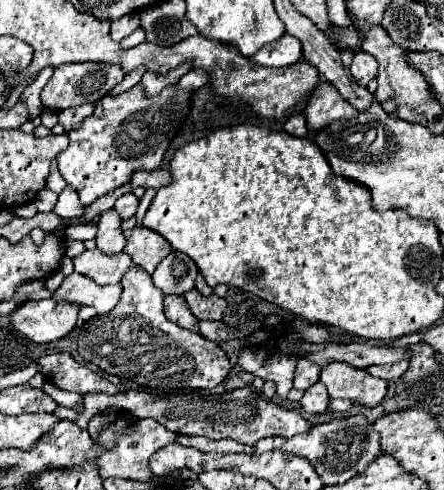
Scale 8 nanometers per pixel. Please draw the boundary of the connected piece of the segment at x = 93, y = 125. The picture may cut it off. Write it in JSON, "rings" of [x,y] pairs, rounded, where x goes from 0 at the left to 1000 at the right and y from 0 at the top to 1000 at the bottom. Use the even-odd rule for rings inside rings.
{"rings":[[[396,169],[360,186],[360,194],[324,194],[324,178],[302,173],[270,194],[239,194],[180,259],[153,267],[158,296],[126,329],[140,361],[162,378],[185,418],[212,414],[243,390],[288,373],[302,349],[347,349],[365,337],[387,280],[410,259],[432,214],[432,182],[405,182]]]}

